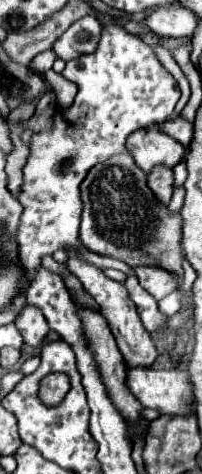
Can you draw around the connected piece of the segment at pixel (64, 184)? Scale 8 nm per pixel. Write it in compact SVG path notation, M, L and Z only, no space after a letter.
M105 25L103 33L101 33L99 49L91 55L83 55L79 59L67 61L61 75L65 79L73 81L79 91L75 95L71 107L61 109L57 105L57 111L53 115L53 127L49 131L35 133L29 143L29 157L23 167L25 183L23 183L23 193L19 197L19 201L23 205L21 225L19 225L19 233L17 233L21 265L25 267L25 273L31 279L35 275L37 267L41 265L43 255L53 255L57 249L65 249L65 247L75 247L77 251L81 251L81 257L85 261L89 261L101 269L115 267L129 277L129 275L133 275L133 269L127 263L117 261L117 259L107 259L97 253L89 253L81 245L79 217L83 211L83 203L81 203L79 185L91 167L95 167L97 163L103 163L107 157L113 157L115 153L121 153L125 149L125 139L135 129L163 123L171 115L171 111L175 109L175 103L179 101L179 95L181 95L179 85L177 85L175 77L165 67L161 67L153 49L149 45L145 45L139 37L129 35L125 29L121 29L121 25Z

